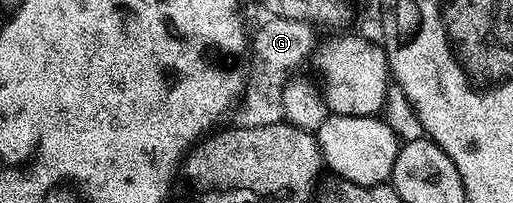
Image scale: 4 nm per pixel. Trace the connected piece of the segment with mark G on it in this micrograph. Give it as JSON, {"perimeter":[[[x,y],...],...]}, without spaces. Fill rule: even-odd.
{"perimeter":[[[268,17],[260,26],[254,38],[251,38],[251,52],[255,54],[255,70],[251,76],[251,82],[243,102],[243,120],[242,125],[247,128],[255,126],[267,126],[280,124],[284,121],[284,108],[281,105],[283,90],[290,80],[297,74],[297,68],[301,67],[308,59],[312,59],[317,48],[315,42],[316,29],[314,25],[307,23],[305,20],[285,19],[279,17]]]}

